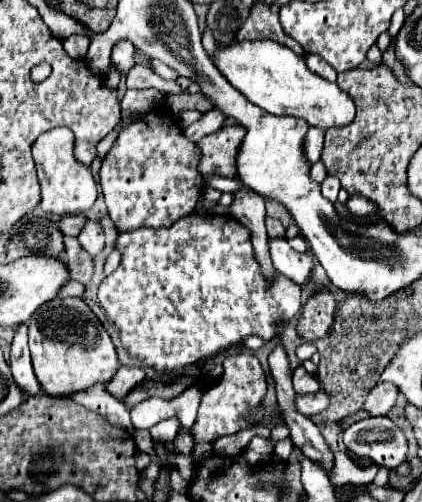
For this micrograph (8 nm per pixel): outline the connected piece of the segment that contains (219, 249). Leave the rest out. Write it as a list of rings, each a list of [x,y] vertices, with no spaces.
[[[205,214],[205,216],[187,216],[187,218],[179,218],[179,222],[175,222],[171,228],[167,230],[151,230],[151,228],[141,228],[135,232],[125,232],[119,234],[115,240],[115,248],[121,252],[121,264],[119,268],[107,278],[103,280],[103,284],[99,286],[99,304],[101,308],[105,308],[109,320],[121,330],[121,342],[123,346],[135,356],[139,358],[145,366],[153,366],[159,374],[163,372],[181,372],[185,366],[195,364],[201,358],[207,356],[215,356],[217,352],[221,352],[223,348],[229,348],[233,344],[239,344],[247,334],[257,334],[261,336],[265,342],[273,340],[277,336],[277,328],[279,324],[285,328],[291,318],[295,318],[301,310],[301,286],[295,286],[295,282],[283,278],[283,274],[273,272],[271,280],[267,280],[259,268],[259,262],[255,258],[253,252],[253,244],[251,244],[251,234],[249,230],[233,216],[227,214]]]

